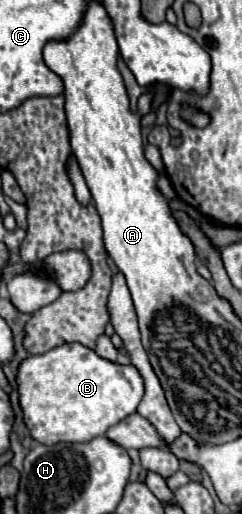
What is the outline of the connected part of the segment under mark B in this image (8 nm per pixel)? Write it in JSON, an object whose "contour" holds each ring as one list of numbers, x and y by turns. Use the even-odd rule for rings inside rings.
{"contour":[[68,343,42,355,30,355,18,365,16,383,18,383,18,399,20,399,24,423,32,439,36,439,42,445,56,445,60,441,86,443,94,437,100,437,106,433,108,427,116,425,118,421,134,413,144,395,142,379,132,365,122,367,110,363,80,343]]}

